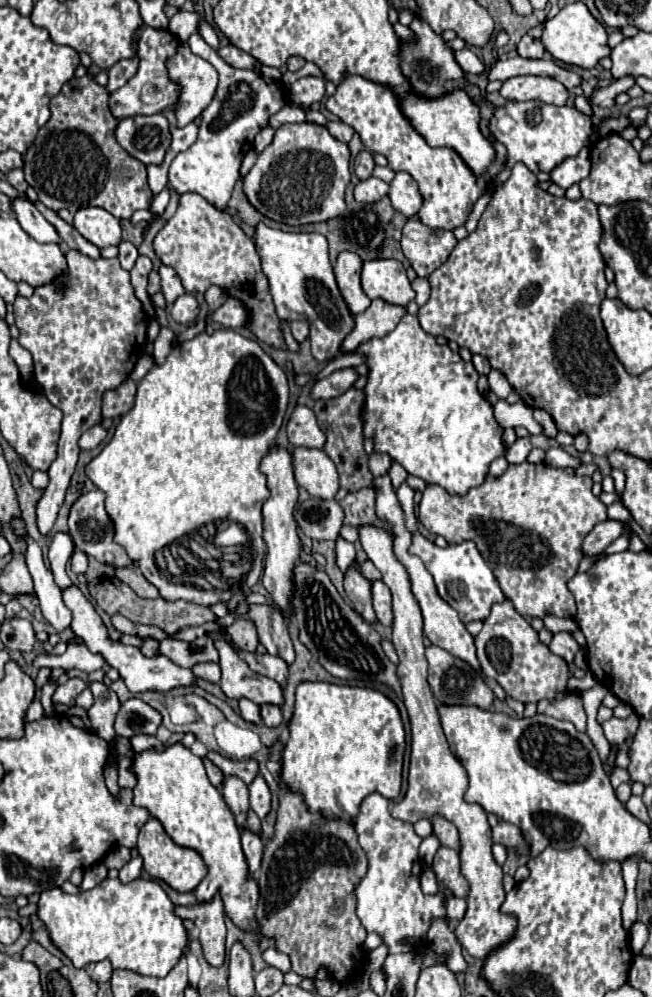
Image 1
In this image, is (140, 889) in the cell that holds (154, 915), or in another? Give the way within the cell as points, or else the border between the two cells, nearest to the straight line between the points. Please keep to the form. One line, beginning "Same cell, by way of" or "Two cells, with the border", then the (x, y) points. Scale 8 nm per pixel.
Same cell, by way of (140, 916)

